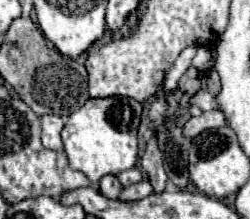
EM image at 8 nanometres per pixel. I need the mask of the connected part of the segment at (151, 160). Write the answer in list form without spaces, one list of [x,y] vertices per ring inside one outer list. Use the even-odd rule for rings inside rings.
[[[154,139],[148,143],[148,149],[146,149],[144,157],[142,157],[142,167],[144,167],[142,171],[148,175],[154,191],[156,193],[158,191],[164,191],[166,173],[162,169],[162,153],[160,153],[160,149],[158,149],[158,145],[156,145]]]

